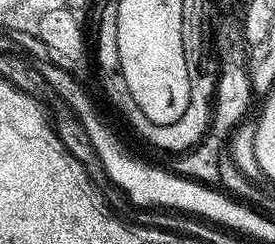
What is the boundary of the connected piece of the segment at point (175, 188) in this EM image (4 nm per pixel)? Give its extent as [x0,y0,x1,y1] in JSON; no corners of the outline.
[47,67,238,226]

